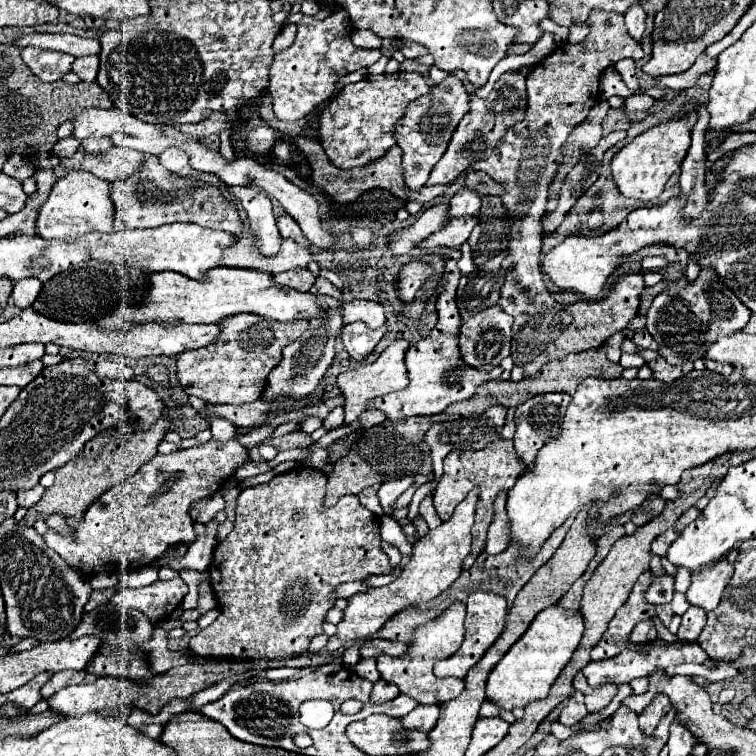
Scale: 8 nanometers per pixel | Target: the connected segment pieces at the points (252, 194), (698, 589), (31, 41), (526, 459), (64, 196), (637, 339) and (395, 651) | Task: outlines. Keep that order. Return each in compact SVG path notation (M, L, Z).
M231 186L229 190L237 196L237 200L241 200L249 218L249 226L253 234L259 238L261 254L263 256L277 254L281 236L277 230L277 222L271 210L269 196L257 188L247 188L247 186Z
M723 560L719 566L711 566L711 570L703 570L703 574L693 574L691 586L685 594L687 602L703 608L705 612L715 610L731 574L733 574L733 566L727 560Z
M47 32L21 34L19 38L13 40L13 46L17 46L17 48L37 46L37 48L47 48L47 50L67 52L67 54L73 54L77 58L101 52L97 38L85 38L79 34L69 34L69 32L65 32L65 34L47 34Z
M539 394L529 398L527 402L523 402L521 406L517 406L515 410L515 422L517 422L517 432L513 438L515 444L515 452L519 456L519 460L525 464L523 472L531 472L535 468L535 456L537 452L553 438L559 436L561 426L563 426L563 418L565 418L565 410L571 402L571 396L567 394Z
M69 170L63 178L59 178L47 200L41 204L37 216L37 234L43 238L63 238L63 236L77 236L85 232L113 232L113 214L115 206L109 196L109 182L95 178L83 170Z
M639 330L633 334L633 342L639 346L639 348L651 348L651 350L657 350L655 346L655 340L651 338L651 334L647 334L645 330Z
M365 640L361 646L361 656L363 658L377 658L379 654L387 654L387 656L401 656L405 654L407 644L405 642L393 642L393 640Z

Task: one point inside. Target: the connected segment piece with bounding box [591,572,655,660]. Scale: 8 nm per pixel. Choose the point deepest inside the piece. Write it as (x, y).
(616, 638)

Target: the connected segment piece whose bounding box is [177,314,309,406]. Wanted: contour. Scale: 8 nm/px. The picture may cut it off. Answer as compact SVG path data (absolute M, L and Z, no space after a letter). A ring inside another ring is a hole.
M239 314L223 320L219 326L221 332L215 342L177 356L177 376L187 394L209 404L245 406L259 398L267 374L279 364L281 350L295 342L309 328L309 322L285 324L271 322L269 318L259 318L255 314Z

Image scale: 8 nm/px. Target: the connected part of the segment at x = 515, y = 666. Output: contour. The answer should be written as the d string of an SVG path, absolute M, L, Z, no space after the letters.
M555 602L553 606L541 610L529 624L527 632L491 670L487 680L487 698L497 702L503 710L511 710L515 706L523 708L529 702L547 698L551 684L557 680L557 676L577 650L583 630L585 624L581 610L567 610L561 606L561 602Z

